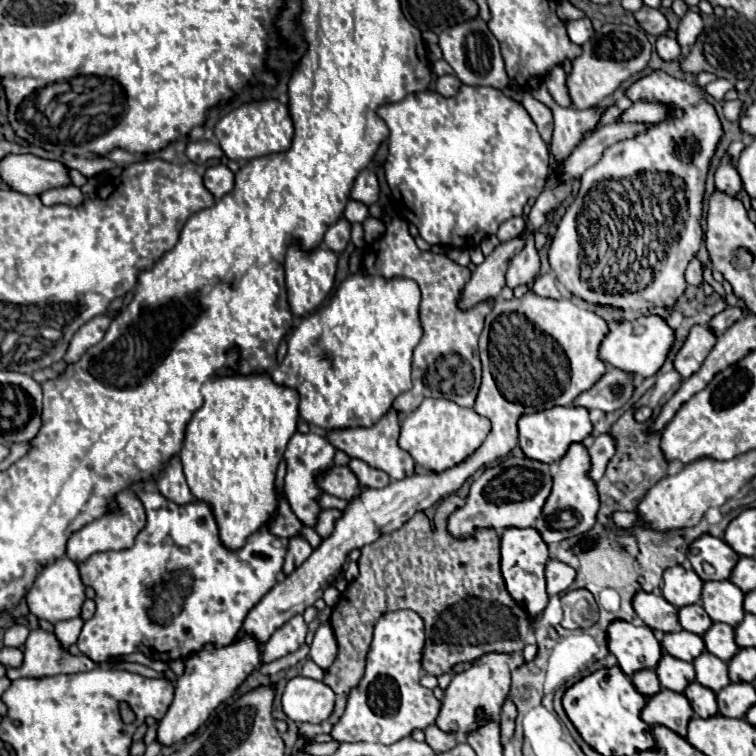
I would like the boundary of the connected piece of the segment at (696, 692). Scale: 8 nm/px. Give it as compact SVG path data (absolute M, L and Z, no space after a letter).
M698 682L690 684L686 690L684 690L688 702L692 704L694 712L700 716L700 718L712 718L718 714L718 704L716 704L716 694L704 686L700 686Z

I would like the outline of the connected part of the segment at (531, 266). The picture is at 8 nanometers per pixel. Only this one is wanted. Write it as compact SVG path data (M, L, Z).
M529 234L524 246L524 250L520 254L516 254L510 264L508 264L508 272L506 272L506 286L508 288L516 288L520 284L532 284L534 276L540 270L540 260L538 260L538 252L534 248L534 235Z

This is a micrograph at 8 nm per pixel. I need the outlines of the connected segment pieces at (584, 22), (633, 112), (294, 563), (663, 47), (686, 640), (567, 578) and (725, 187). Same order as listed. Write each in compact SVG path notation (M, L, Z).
M582 18L582 20L574 20L574 22L566 22L566 30L568 30L568 38L582 46L590 36L592 36L592 22L588 18Z
M632 104L628 110L622 112L622 116L618 118L618 122L650 122L654 124L656 120L660 120L660 116L664 116L664 108L656 108L656 104Z
M290 538L288 554L286 554L286 562L284 562L284 574L290 576L298 566L302 566L308 560L310 554L312 554L312 548L304 538Z
M662 34L658 40L656 40L656 52L662 60L676 60L680 56L680 46L678 42L672 38L672 36L666 36Z
M680 630L680 632L666 634L662 640L662 648L674 658L680 658L684 662L694 662L706 650L706 644L702 636Z
M556 558L548 560L546 564L546 582L548 582L548 594L562 594L570 588L570 584L576 578L576 570Z
M728 156L722 158L720 168L716 170L716 190L718 192L724 192L728 196L736 196L742 190L740 174L736 172L734 166L728 164Z

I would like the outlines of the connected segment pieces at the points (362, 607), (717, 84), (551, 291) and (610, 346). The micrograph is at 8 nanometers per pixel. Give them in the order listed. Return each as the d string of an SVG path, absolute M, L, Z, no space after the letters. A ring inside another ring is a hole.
M448 496L440 502L434 528L424 512L418 512L400 530L380 536L376 542L362 546L358 560L360 576L348 584L342 598L332 608L330 624L338 640L338 656L325 671L323 682L336 694L332 716L320 724L300 724L306 738L328 734L332 724L342 716L348 692L364 674L364 660L372 640L372 628L380 614L410 608L422 612L426 624L424 670L432 676L450 672L458 662L472 662L484 652L520 652L524 634L532 634L528 614L508 596L500 576L500 540L494 530L480 530L466 540L452 540L446 532L448 516L464 504L464 498Z
M718 78L718 80L714 80L714 82L710 82L710 84L706 86L706 92L708 92L712 98L716 98L718 102L722 102L722 100L724 100L724 94L726 94L730 88L732 88L732 84L730 84L728 80Z
M544 274L544 276L538 276L534 286L532 286L532 292L542 296L542 298L562 298L562 290L558 288L558 282L550 276L550 274Z
M640 316L636 320L610 326L610 332L600 344L600 360L606 362L608 366L620 368L626 374L648 378L662 368L672 342L674 342L674 332L664 320L660 320L660 316Z

